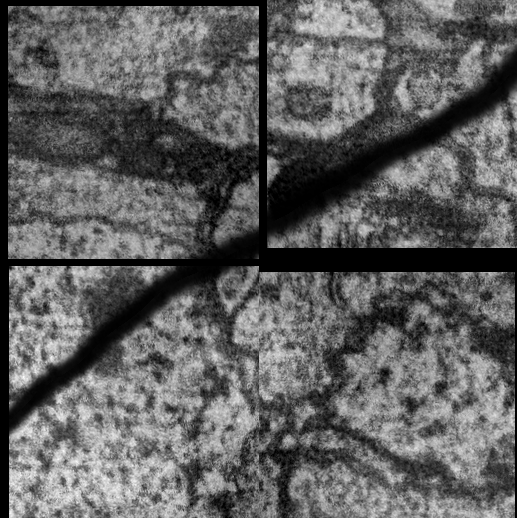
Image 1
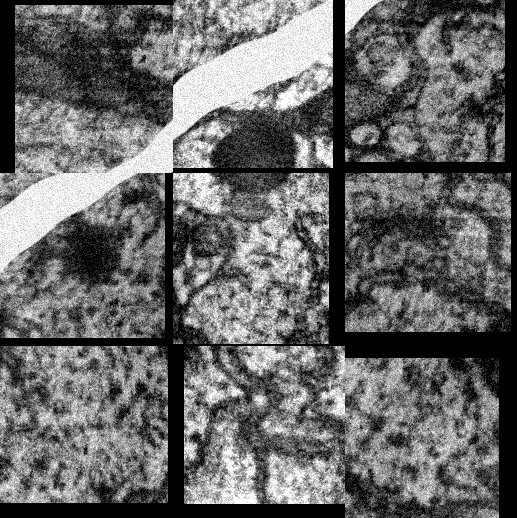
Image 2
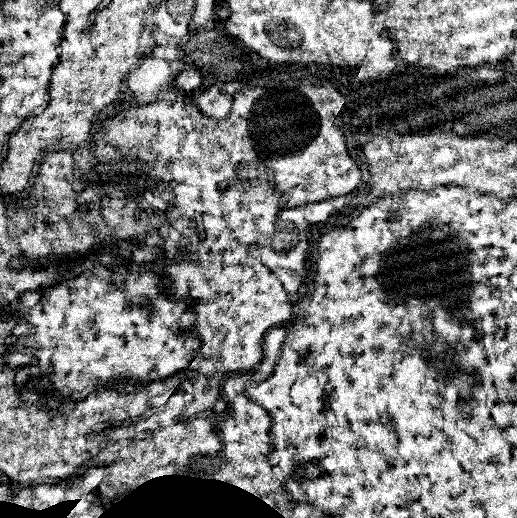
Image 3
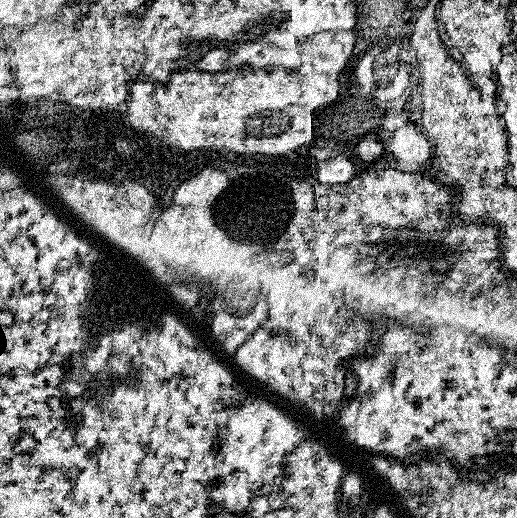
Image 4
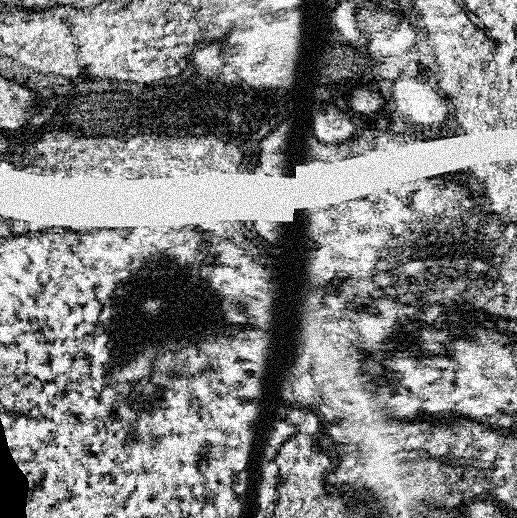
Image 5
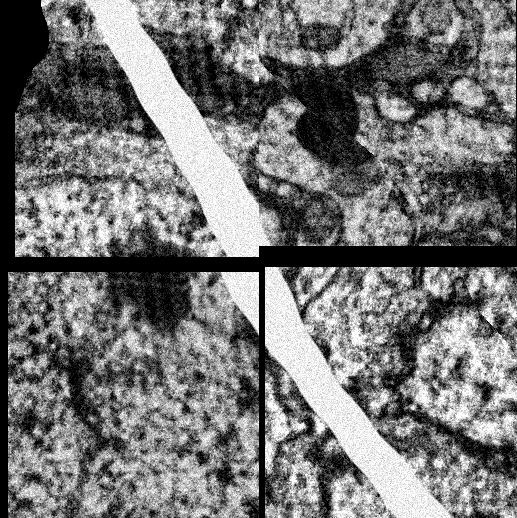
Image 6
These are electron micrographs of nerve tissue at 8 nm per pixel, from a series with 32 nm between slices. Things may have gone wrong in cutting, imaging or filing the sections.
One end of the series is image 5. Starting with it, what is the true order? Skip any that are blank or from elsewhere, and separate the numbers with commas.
5, 3, 4, 1, 6, 2

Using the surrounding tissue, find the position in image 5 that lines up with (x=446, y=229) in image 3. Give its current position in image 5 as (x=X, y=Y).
(x=146, y=266)

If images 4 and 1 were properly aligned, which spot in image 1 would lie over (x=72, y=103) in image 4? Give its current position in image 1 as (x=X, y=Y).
(x=113, y=99)

